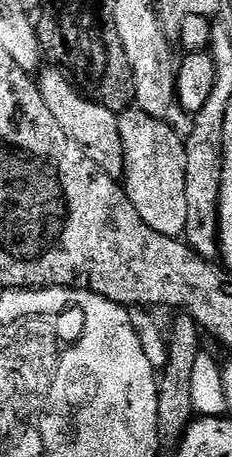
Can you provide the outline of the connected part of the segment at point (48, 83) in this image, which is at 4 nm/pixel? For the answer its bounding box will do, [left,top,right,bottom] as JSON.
[36,69,126,179]

